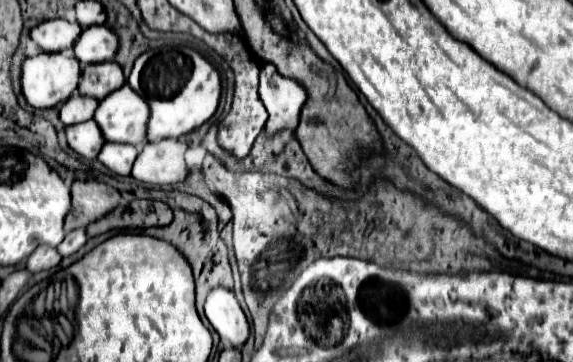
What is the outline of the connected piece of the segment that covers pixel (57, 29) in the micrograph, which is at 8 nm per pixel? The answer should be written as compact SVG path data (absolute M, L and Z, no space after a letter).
M63 18L41 22L31 30L31 38L45 50L45 52L63 52L73 48L73 42L79 38L83 28L79 22L67 22Z

